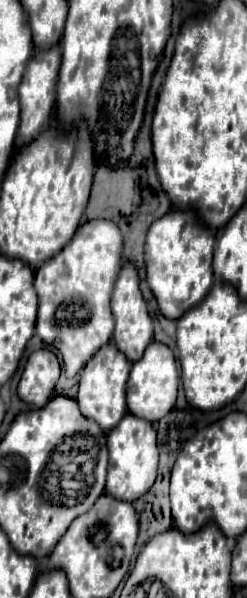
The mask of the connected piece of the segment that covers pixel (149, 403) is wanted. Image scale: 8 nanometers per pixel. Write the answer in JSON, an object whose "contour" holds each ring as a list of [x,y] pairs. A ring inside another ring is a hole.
{"contour":[[[153,341],[147,347],[147,353],[143,353],[143,357],[135,361],[131,367],[131,375],[127,383],[127,409],[137,417],[155,423],[161,417],[165,417],[175,405],[177,387],[179,387],[179,369],[173,351],[167,345]]]}

